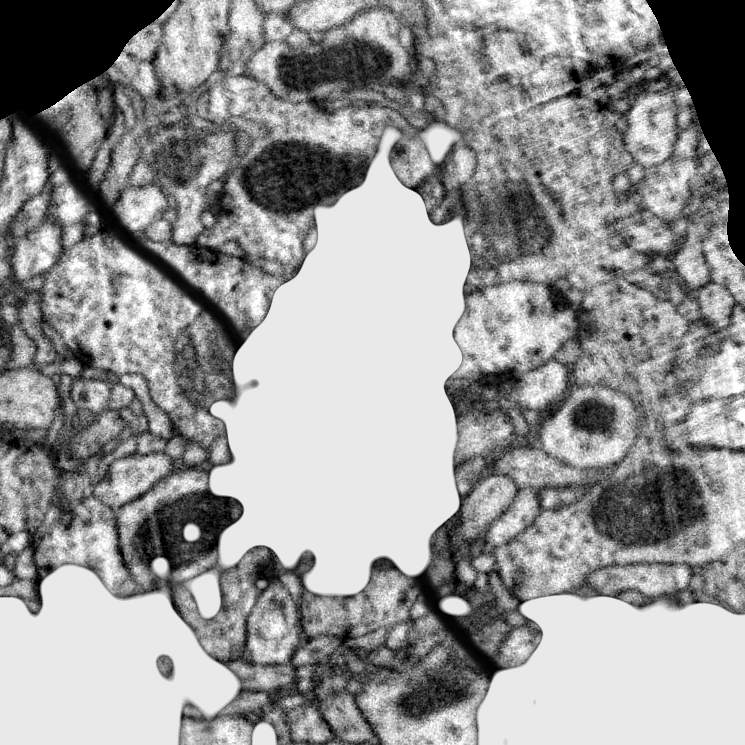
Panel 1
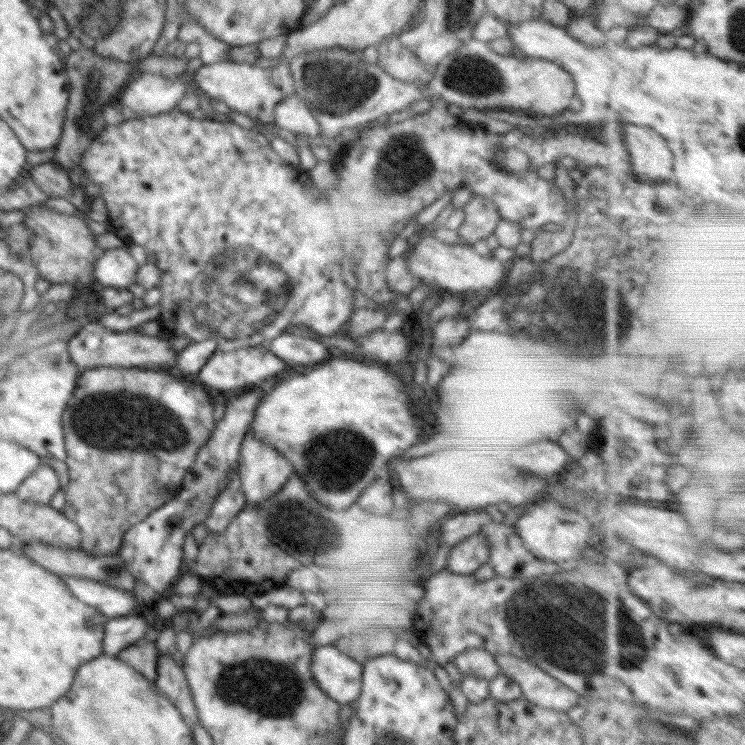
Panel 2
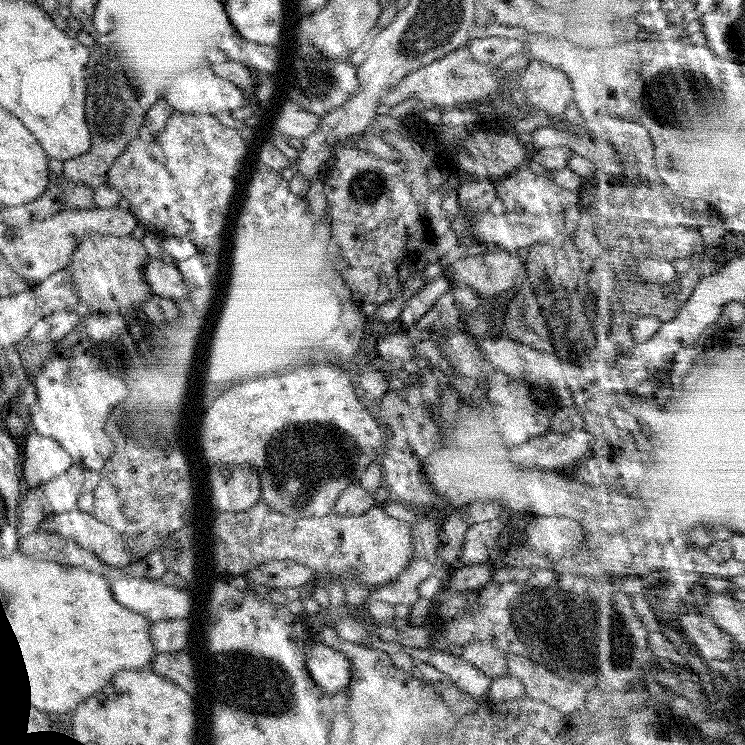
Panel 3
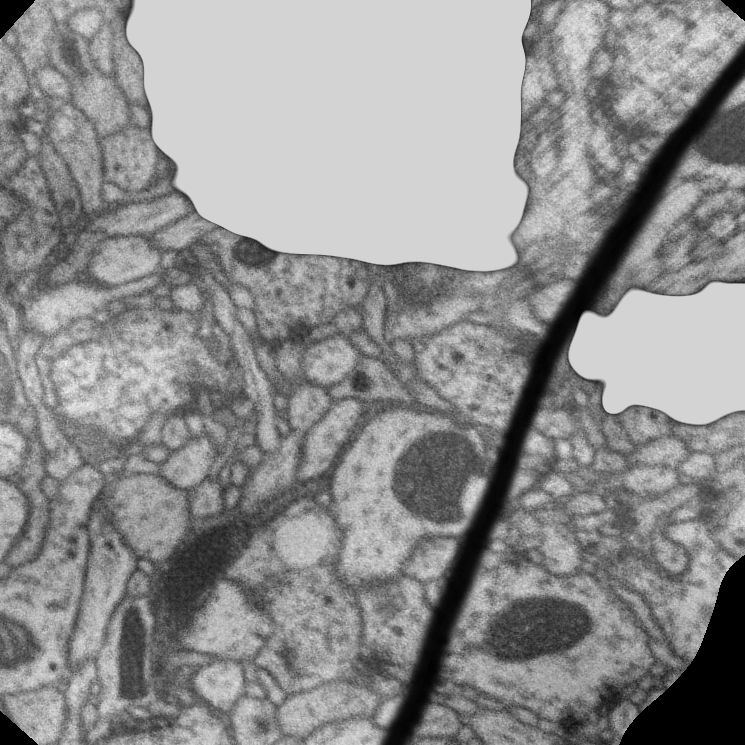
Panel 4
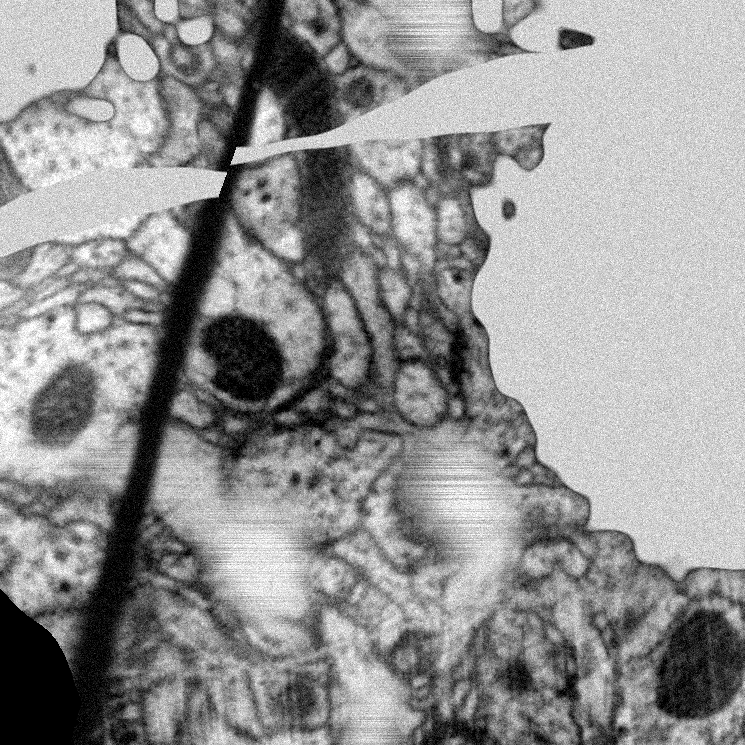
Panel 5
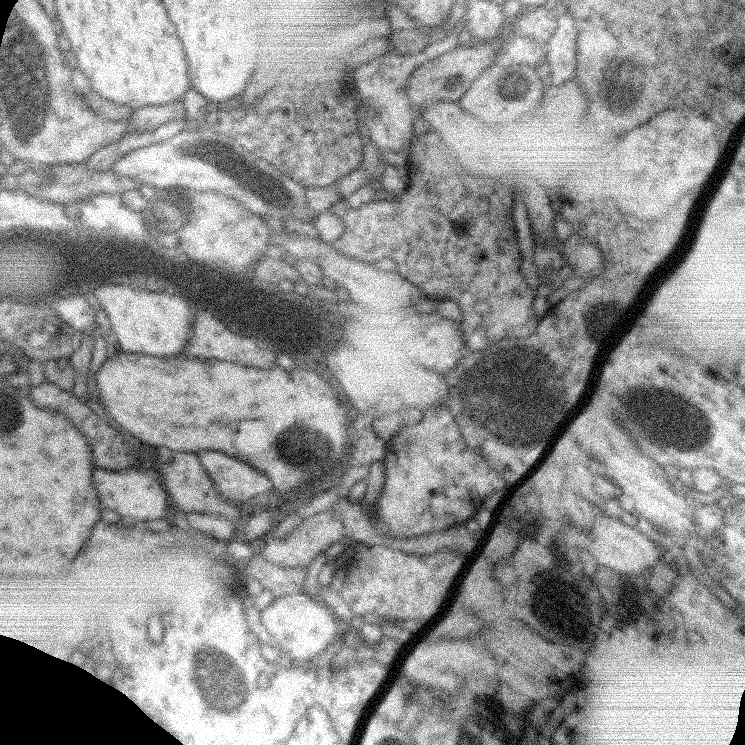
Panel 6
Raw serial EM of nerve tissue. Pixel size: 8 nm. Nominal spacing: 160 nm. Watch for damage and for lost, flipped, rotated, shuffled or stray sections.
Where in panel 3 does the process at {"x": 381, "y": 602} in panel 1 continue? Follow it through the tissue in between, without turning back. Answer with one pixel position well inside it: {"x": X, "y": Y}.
{"x": 377, "y": 545}

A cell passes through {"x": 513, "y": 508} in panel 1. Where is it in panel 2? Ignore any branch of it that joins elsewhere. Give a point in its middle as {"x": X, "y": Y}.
{"x": 465, "y": 558}

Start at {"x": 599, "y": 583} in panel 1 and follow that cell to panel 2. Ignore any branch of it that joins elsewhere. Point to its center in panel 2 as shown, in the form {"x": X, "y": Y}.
{"x": 537, "y": 687}

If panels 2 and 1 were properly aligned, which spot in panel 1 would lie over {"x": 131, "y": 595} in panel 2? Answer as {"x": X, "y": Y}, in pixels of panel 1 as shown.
{"x": 284, "y": 675}

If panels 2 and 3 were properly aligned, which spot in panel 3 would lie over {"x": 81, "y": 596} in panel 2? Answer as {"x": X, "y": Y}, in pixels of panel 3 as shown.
{"x": 102, "y": 599}

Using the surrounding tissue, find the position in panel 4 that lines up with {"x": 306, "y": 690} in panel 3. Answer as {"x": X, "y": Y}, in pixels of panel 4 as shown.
{"x": 561, "y": 605}

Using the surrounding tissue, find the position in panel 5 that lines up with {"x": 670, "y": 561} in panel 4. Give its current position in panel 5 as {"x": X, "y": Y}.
{"x": 64, "y": 527}

